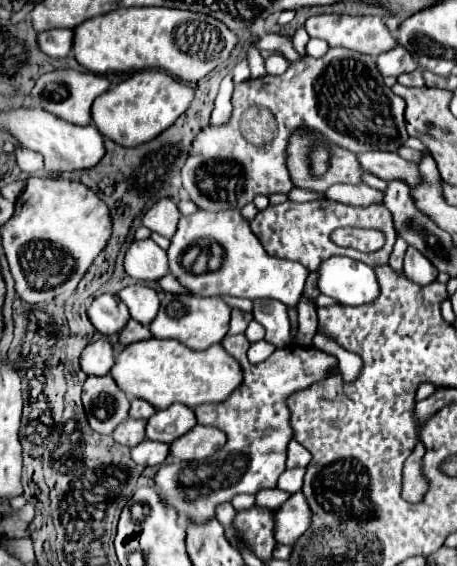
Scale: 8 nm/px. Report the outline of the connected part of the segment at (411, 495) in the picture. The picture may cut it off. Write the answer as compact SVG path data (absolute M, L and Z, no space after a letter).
M421 444L415 446L413 454L405 462L405 482L403 482L403 498L407 502L421 502L425 490L429 490L429 482L421 474L421 456L425 456L425 448Z

